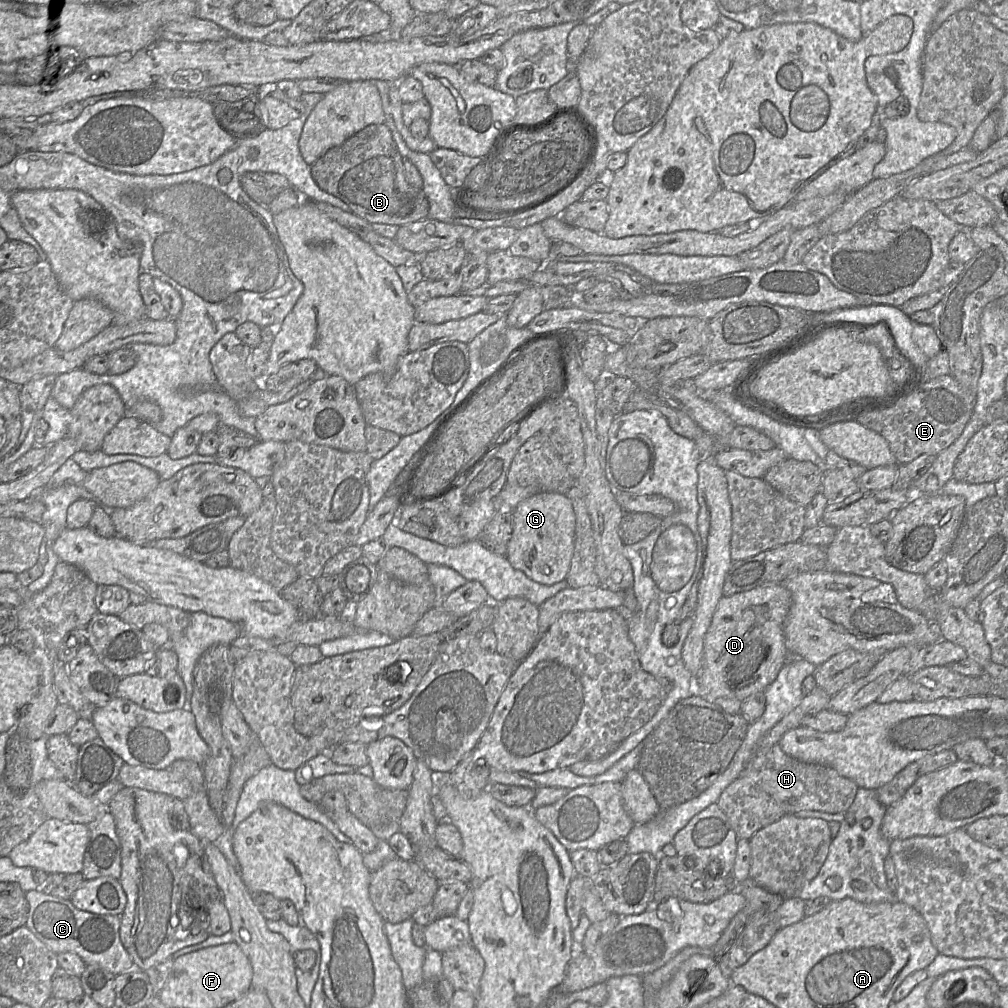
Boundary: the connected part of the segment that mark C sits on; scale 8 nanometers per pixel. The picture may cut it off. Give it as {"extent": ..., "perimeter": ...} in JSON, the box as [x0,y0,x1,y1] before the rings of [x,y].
{"extent":[25,889,134,976],"perimeter":[[[39,889],[25,892],[25,897],[29,905],[26,927],[55,954],[75,953],[86,965],[97,964],[115,976],[134,967],[133,960],[120,939],[120,916],[80,910],[73,905],[70,899],[45,894]]]}

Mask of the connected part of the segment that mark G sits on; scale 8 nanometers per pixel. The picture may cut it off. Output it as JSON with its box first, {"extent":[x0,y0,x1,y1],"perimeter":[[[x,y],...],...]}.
{"extent":[505,492,575,585],"perimeter":[[[540,492],[522,500],[512,511],[513,530],[505,557],[531,580],[552,585],[566,579],[574,552],[575,513],[565,494]]]}

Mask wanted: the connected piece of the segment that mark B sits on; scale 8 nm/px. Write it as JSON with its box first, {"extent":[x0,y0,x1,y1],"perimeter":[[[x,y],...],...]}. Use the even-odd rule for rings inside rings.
{"extent":[311,123,428,226],"perimeter":[[[385,123],[368,125],[341,145],[329,149],[311,165],[311,175],[322,190],[344,201],[351,213],[369,223],[402,226],[428,218],[428,199],[422,189],[414,188],[407,182],[403,158],[397,150],[391,130]]]}

